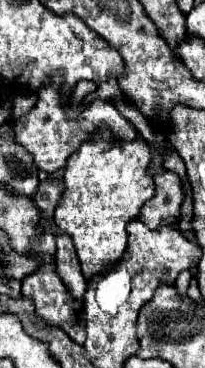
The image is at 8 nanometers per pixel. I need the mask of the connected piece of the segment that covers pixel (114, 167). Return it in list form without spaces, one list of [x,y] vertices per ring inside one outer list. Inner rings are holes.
[[[95,137],[73,153],[67,161],[63,175],[63,195],[55,209],[57,233],[73,239],[83,277],[89,281],[97,273],[105,273],[107,267],[115,267],[127,249],[127,221],[133,221],[143,203],[153,197],[155,183],[147,177],[149,149],[147,143],[137,137],[133,141],[119,141],[117,137]]]

